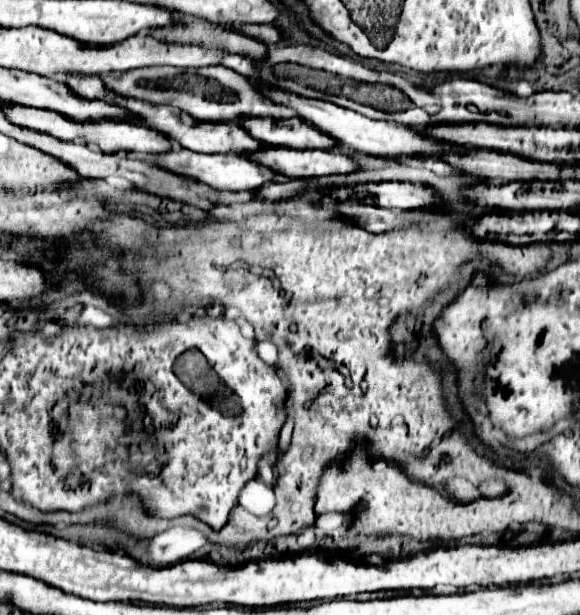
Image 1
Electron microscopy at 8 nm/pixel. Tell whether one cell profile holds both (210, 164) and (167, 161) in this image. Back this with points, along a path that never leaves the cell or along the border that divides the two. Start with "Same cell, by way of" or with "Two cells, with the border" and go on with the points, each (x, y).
Same cell, by way of (174, 164)

